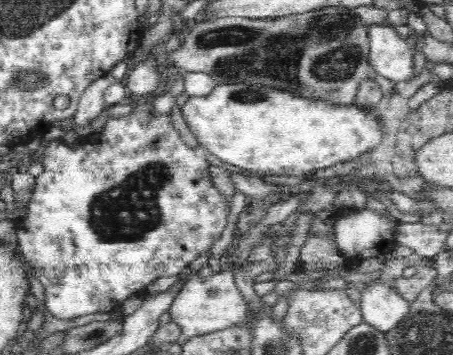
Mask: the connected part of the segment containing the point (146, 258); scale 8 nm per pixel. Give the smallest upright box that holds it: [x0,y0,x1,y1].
[16,104,228,320]

